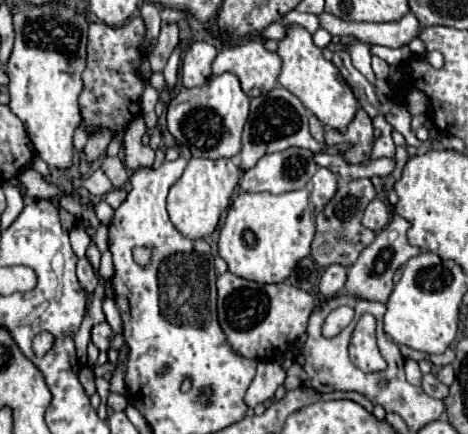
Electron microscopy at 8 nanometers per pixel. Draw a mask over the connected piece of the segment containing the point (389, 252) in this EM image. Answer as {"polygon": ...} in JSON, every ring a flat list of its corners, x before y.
{"polygon":[[392,215,392,221,376,235,376,239,360,253,358,261,348,269,348,281,346,281,346,291,362,297,362,299,370,299,370,301,386,301,388,295,392,293,394,287,394,271,404,267,404,263,408,263,408,259,416,257,422,253,420,247,410,245,406,233,410,229,410,223,398,215]]}

